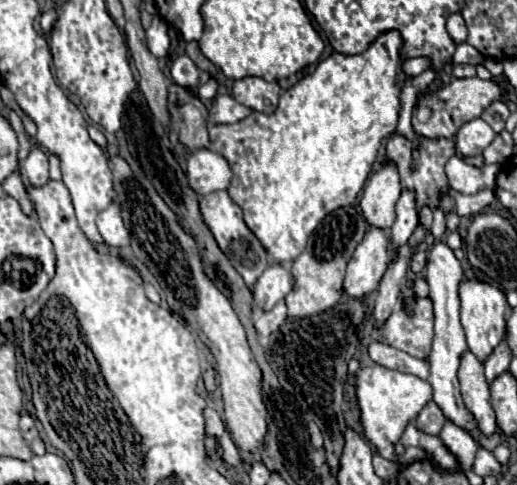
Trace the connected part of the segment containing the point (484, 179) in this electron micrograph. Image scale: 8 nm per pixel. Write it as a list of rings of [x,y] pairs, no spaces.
[[[453,156],[453,158],[449,158],[449,162],[445,166],[445,174],[447,174],[447,182],[453,190],[457,190],[461,194],[475,194],[483,188],[495,186],[499,168],[501,168],[499,164],[487,164],[485,170],[481,170],[481,168],[465,164],[459,156]]]

